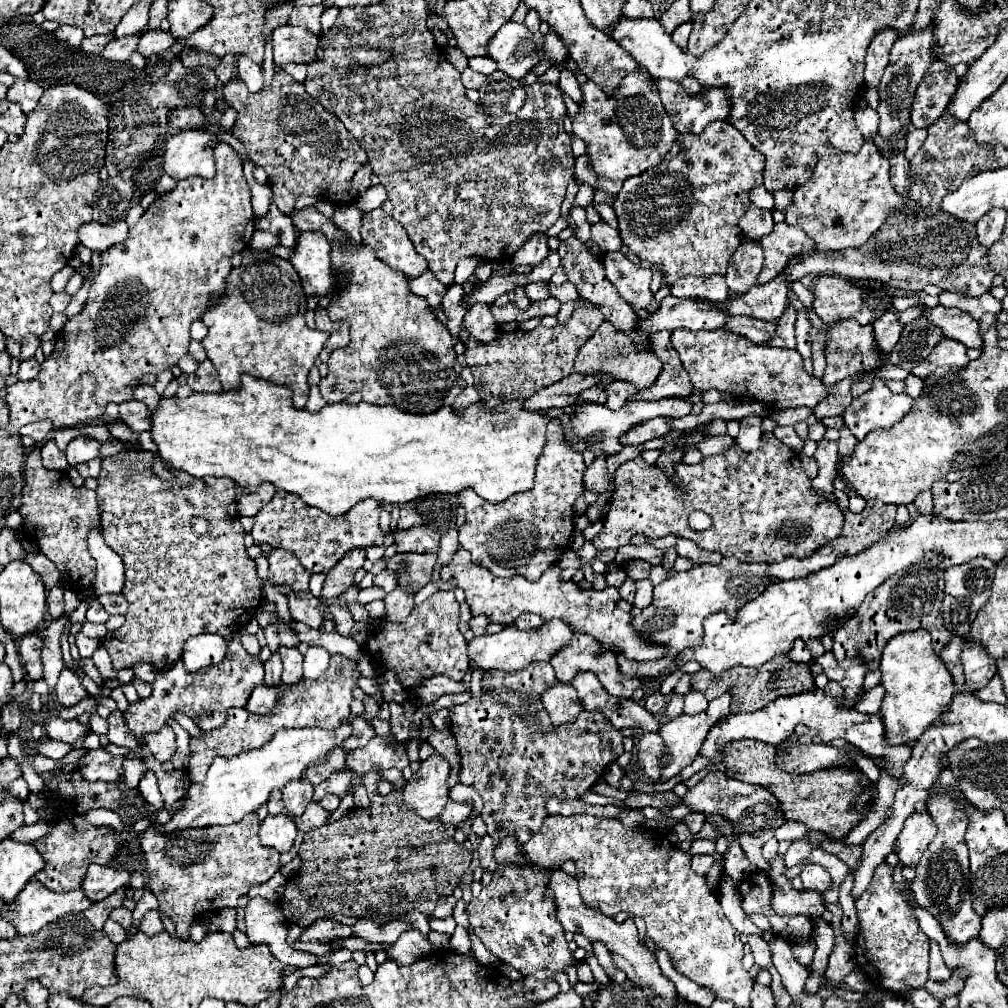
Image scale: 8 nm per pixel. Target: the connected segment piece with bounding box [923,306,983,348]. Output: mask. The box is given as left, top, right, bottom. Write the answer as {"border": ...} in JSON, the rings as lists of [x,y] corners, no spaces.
{"border":[[[935,306],[931,310],[925,310],[923,316],[929,318],[935,326],[939,326],[947,338],[953,338],[965,344],[967,348],[983,348],[979,320],[973,320],[973,316],[969,316],[967,312],[957,312],[957,308]]]}

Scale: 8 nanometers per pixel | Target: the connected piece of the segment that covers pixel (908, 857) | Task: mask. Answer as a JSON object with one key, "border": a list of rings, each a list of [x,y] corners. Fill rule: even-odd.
{"border":[[[913,812],[897,838],[897,856],[901,864],[915,866],[923,850],[935,836],[935,824],[929,812]]]}

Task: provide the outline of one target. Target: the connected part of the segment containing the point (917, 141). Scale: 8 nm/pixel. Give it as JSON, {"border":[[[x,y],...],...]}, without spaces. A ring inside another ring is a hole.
{"border":[[[913,128],[909,132],[909,136],[907,136],[907,148],[905,148],[905,158],[907,160],[911,160],[915,156],[915,152],[921,148],[921,144],[925,142],[925,138],[927,138],[927,130]]]}

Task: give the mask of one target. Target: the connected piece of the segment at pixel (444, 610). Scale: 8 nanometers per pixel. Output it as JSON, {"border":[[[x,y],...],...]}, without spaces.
{"border":[[[439,590],[423,604],[415,606],[409,618],[401,624],[383,620],[383,624],[371,630],[363,644],[365,656],[375,662],[381,670],[395,672],[399,684],[411,694],[421,680],[429,676],[449,676],[453,680],[463,680],[469,670],[467,664],[467,640],[459,632],[459,602],[453,590]]]}

